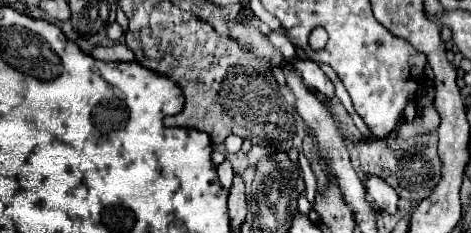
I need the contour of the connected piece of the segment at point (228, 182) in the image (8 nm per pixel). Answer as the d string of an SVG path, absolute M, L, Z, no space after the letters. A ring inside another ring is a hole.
M224 161L217 167L217 176L221 186L226 190L230 190L234 178L234 171L230 162Z

